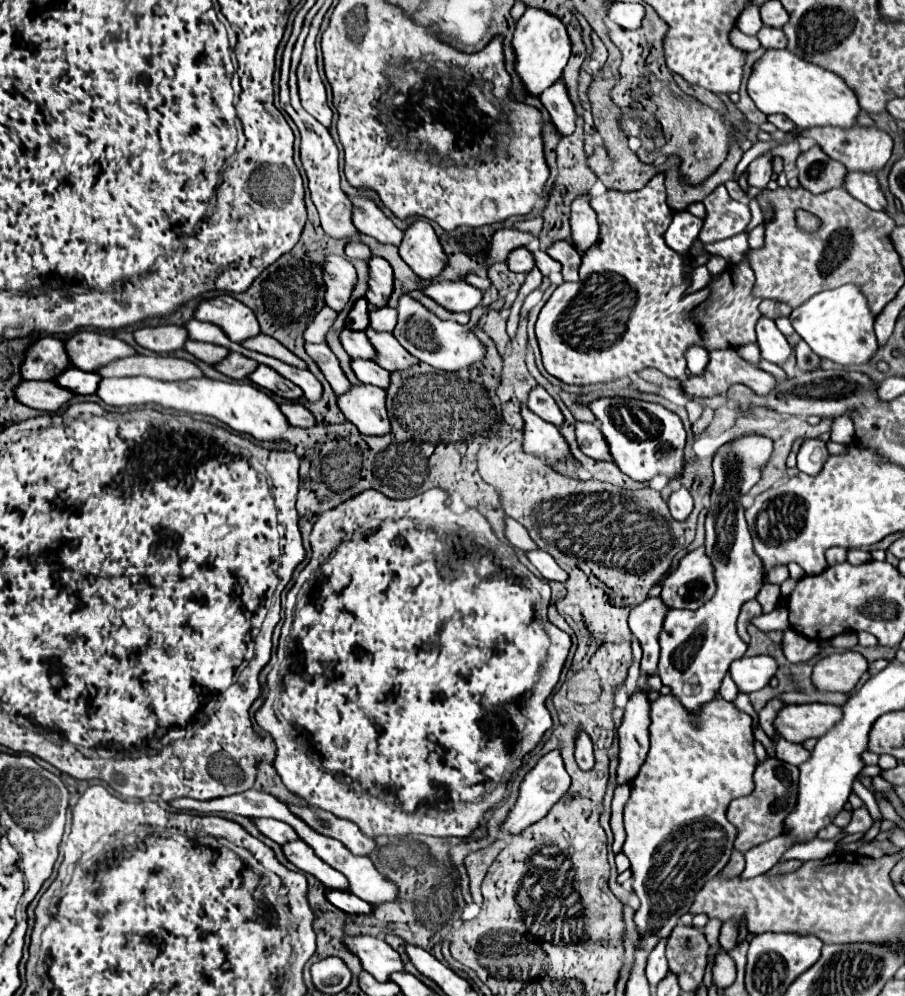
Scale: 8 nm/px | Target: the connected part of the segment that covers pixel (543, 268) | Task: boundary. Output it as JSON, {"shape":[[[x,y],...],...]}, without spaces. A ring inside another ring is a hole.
{"shape":[[[542,250],[534,252],[534,262],[536,262],[536,266],[540,268],[540,272],[542,272],[546,278],[550,278],[556,286],[558,286],[558,284],[562,284],[560,264],[556,264],[556,260],[552,260],[546,252],[542,252]]]}

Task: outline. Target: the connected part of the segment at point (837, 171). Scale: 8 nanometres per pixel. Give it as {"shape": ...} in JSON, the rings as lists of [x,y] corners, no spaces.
{"shape":[[[812,146],[808,152],[798,156],[796,166],[800,168],[800,184],[812,194],[822,194],[832,188],[840,188],[844,184],[846,168],[840,162],[834,162],[822,148]]]}

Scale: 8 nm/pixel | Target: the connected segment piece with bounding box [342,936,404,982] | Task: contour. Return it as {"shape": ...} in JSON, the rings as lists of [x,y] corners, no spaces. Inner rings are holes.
{"shape":[[[344,936],[342,944],[354,956],[360,958],[360,964],[376,980],[388,980],[388,974],[402,970],[400,956],[382,940],[374,936]]]}

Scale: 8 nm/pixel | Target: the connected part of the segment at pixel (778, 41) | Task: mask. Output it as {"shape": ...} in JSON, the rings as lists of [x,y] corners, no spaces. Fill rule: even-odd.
{"shape":[[[762,26],[760,32],[756,34],[756,38],[760,40],[760,44],[764,48],[786,48],[786,36],[780,28],[770,28],[770,26]]]}

